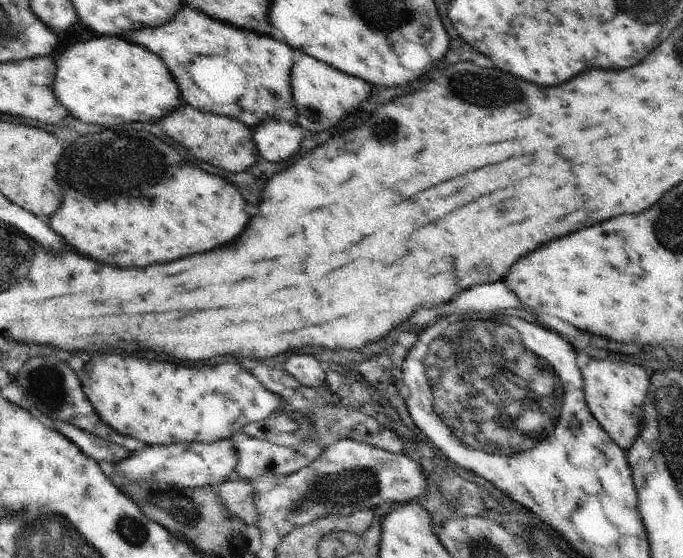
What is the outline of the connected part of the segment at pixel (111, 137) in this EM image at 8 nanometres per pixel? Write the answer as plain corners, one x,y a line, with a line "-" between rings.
104,130
100,134
78,138
64,150
58,162
56,180
64,188
64,200
56,214
49,218
50,228
78,254
122,268
172,262
214,250
236,240
250,218
244,210
244,198
232,184
184,162
172,146
164,144
150,132

